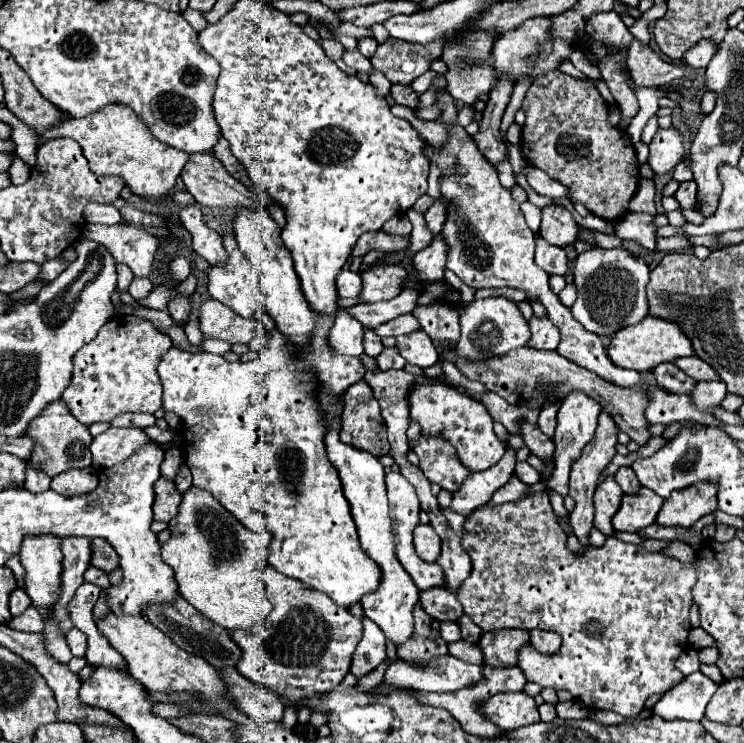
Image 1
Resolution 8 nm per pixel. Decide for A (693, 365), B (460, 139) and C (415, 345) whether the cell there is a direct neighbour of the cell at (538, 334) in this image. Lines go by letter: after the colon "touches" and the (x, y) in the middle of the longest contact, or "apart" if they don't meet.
A: apart
B: touches (556, 328)
C: apart

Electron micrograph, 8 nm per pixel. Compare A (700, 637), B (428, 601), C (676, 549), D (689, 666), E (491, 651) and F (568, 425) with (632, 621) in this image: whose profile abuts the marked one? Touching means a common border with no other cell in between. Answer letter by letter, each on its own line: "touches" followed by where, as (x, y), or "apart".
A: touches (688, 637)
B: touches (460, 602)
C: touches (676, 558)
D: touches (674, 662)
E: touches (507, 628)
F: touches (535, 493)

